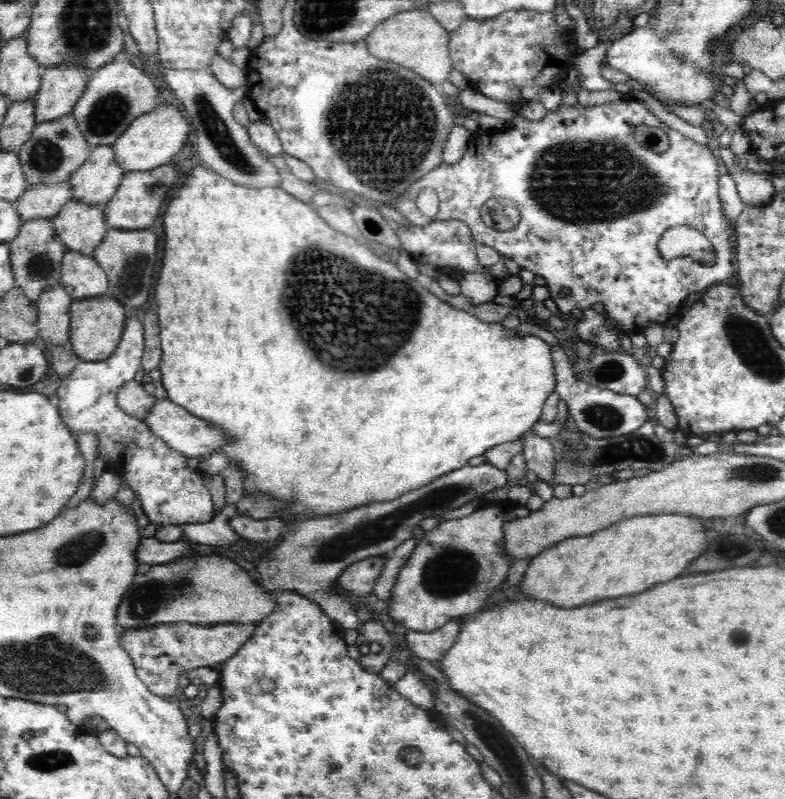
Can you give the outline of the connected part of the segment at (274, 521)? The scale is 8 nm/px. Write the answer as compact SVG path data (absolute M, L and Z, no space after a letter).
M235 516L228 521L228 525L236 531L241 538L260 542L271 541L279 536L283 531L284 523L287 519L284 517L273 517L264 520L256 520L249 516Z

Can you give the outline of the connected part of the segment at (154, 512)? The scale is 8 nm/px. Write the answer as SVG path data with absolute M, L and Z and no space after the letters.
M132 316L125 320L124 330L121 339L112 356L108 356L106 360L99 362L82 361L68 376L60 379L60 386L57 388L58 405L60 416L63 418L64 425L72 430L78 438L78 435L86 434L89 431L98 436L100 444L98 444L98 453L104 459L107 466L116 471L120 476L122 483L128 483L134 494L138 495L141 507L148 515L152 529L164 525L176 524L202 524L202 522L210 522L215 517L214 502L208 494L208 488L202 484L202 478L198 472L194 472L188 466L188 458L184 453L173 450L171 446L159 436L154 435L149 427L143 422L132 416L126 415L118 408L116 402L116 393L125 382L135 380L138 371L143 368L142 354L144 354L144 326L140 322L140 318Z

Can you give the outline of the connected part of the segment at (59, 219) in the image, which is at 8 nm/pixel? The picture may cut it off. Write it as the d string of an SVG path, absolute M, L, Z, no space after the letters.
M70 198L52 219L51 227L66 250L93 256L96 246L110 230L103 210L102 204L83 204Z

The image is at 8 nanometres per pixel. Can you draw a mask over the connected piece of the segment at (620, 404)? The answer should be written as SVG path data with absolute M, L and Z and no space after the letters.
M552 346L552 360L555 360L556 390L560 398L566 402L568 420L578 427L584 435L594 439L612 439L615 436L628 435L636 432L646 422L651 412L637 396L618 394L613 390L602 389L586 384L581 378L571 374L567 355L561 346Z

